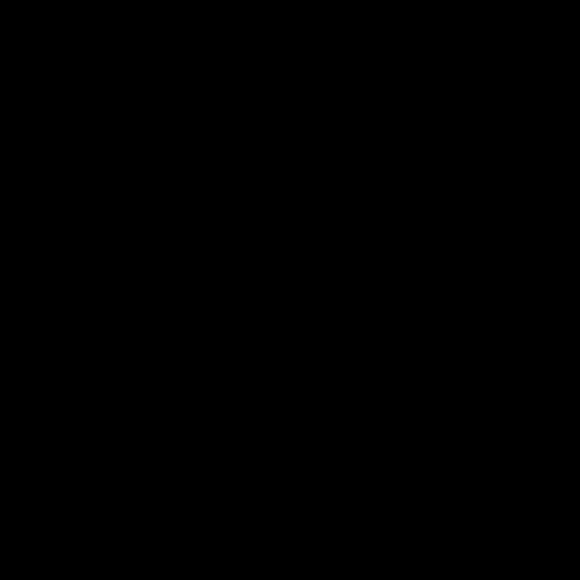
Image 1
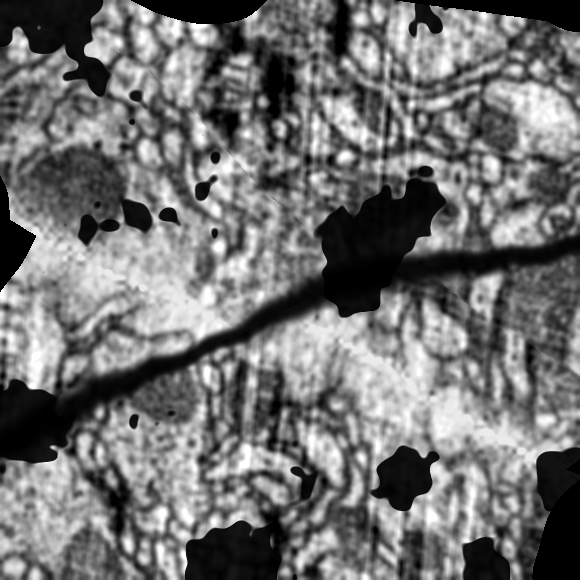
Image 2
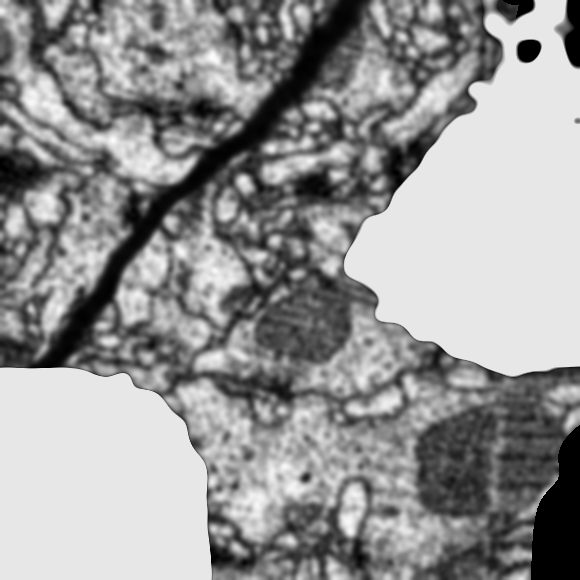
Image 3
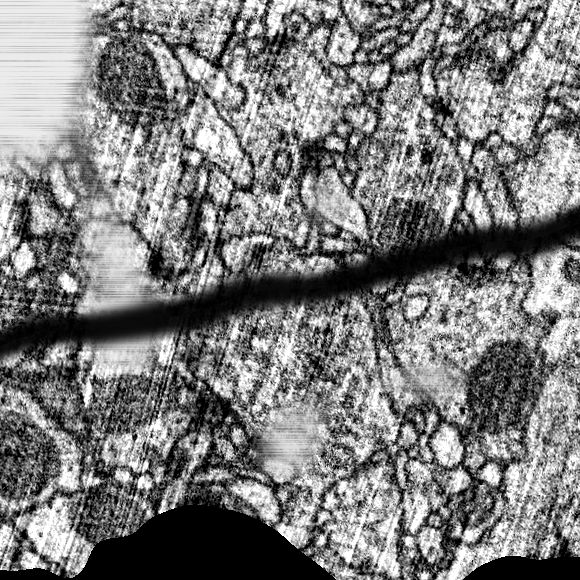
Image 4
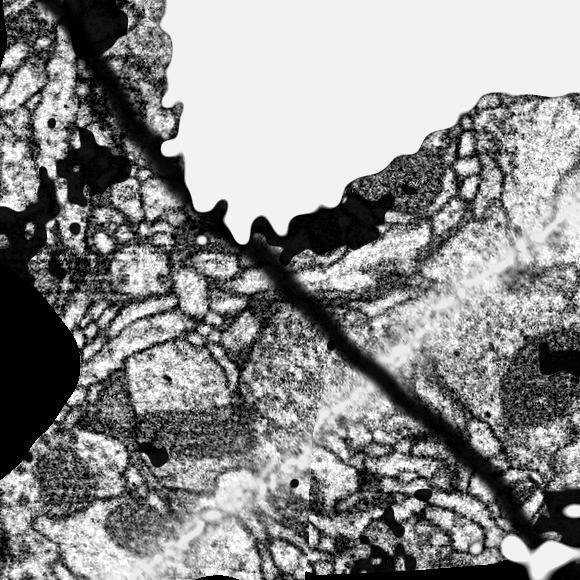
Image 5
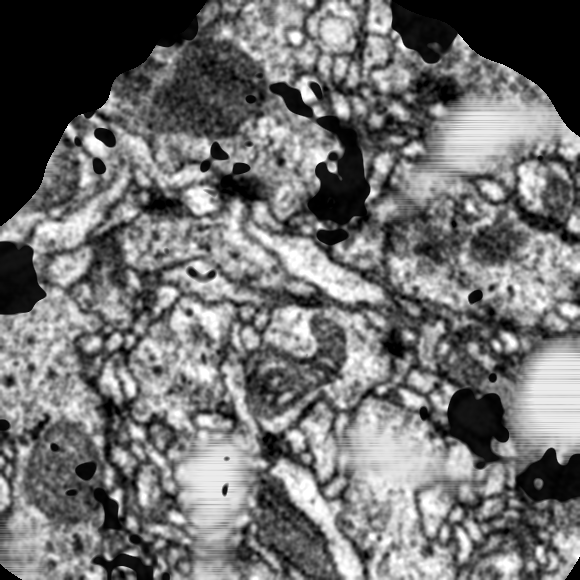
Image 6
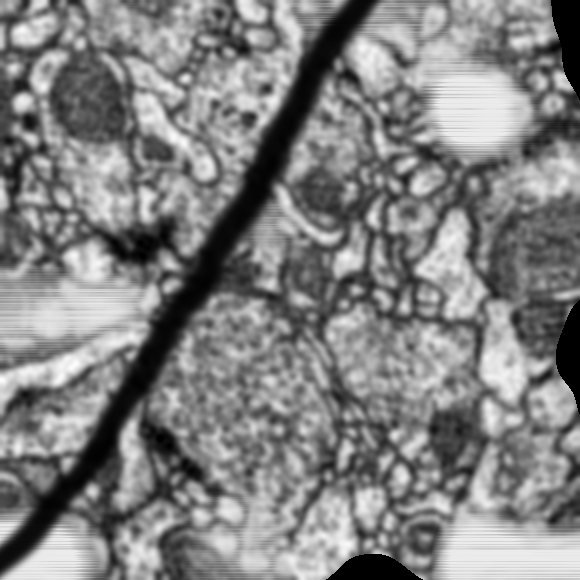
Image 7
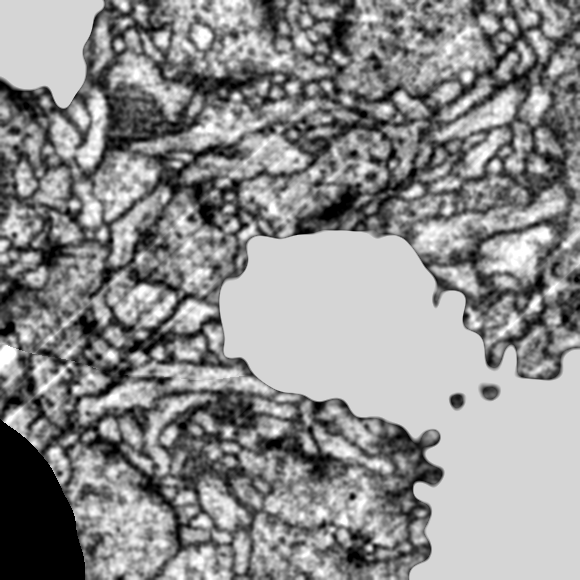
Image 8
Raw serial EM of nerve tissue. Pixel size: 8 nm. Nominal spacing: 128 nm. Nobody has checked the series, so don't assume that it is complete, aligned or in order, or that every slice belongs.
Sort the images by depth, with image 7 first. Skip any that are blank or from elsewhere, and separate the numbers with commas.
7, 4, 5, 2, 6, 3, 8

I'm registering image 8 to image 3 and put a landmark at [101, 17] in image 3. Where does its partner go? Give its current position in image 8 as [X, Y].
[144, 7]

